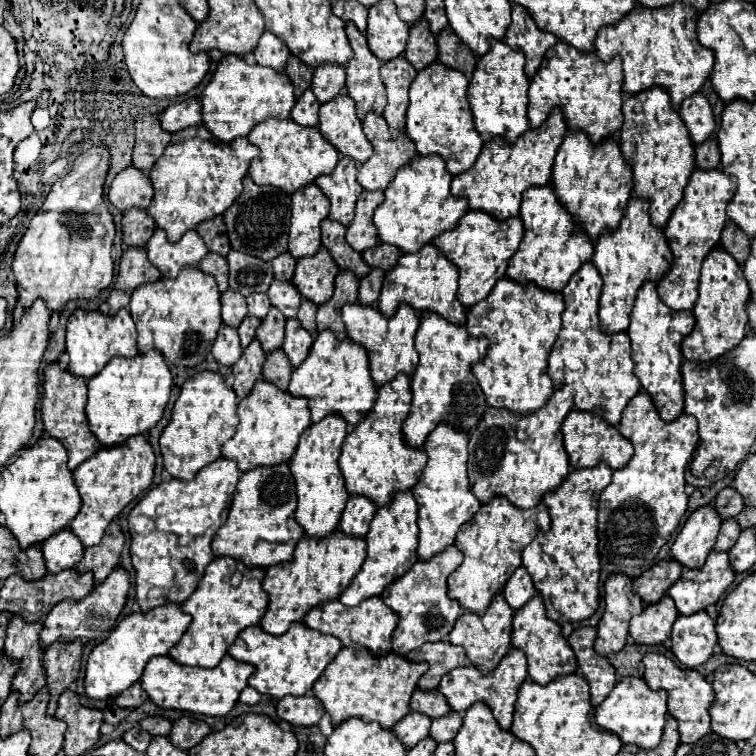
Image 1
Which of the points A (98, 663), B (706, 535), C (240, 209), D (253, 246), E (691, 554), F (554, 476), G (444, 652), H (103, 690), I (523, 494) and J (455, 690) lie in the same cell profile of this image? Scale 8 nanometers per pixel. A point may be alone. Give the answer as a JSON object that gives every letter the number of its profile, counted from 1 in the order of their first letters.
{"A":1,"B":2,"C":3,"D":3,"E":2,"F":4,"G":5,"H":1,"I":4,"J":6}

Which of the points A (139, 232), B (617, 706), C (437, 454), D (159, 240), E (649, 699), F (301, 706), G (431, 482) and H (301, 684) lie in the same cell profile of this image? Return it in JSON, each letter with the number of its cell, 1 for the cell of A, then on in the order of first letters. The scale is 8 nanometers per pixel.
{"A":1,"B":2,"C":3,"D":4,"E":2,"F":5,"G":3,"H":6}

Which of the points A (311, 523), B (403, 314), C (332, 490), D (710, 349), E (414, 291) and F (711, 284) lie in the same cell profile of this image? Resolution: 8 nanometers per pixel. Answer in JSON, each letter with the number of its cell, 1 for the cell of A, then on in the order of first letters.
{"A":1,"B":2,"C":1,"D":3,"E":4,"F":3}

